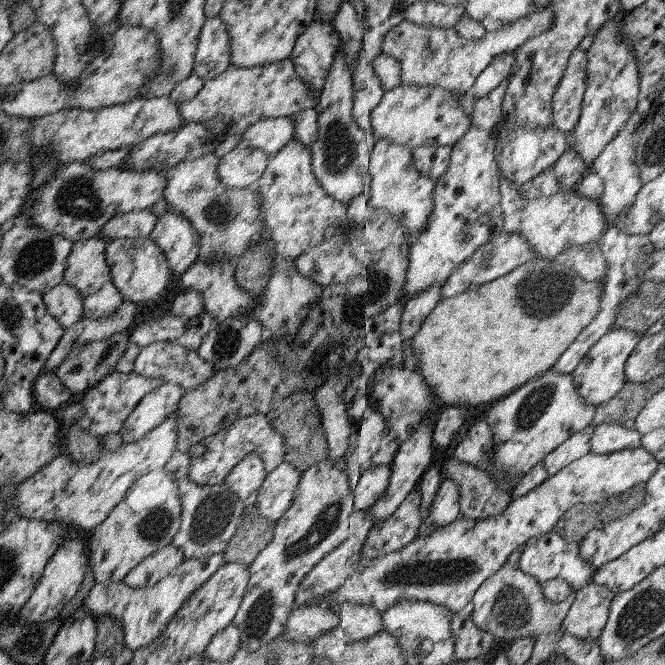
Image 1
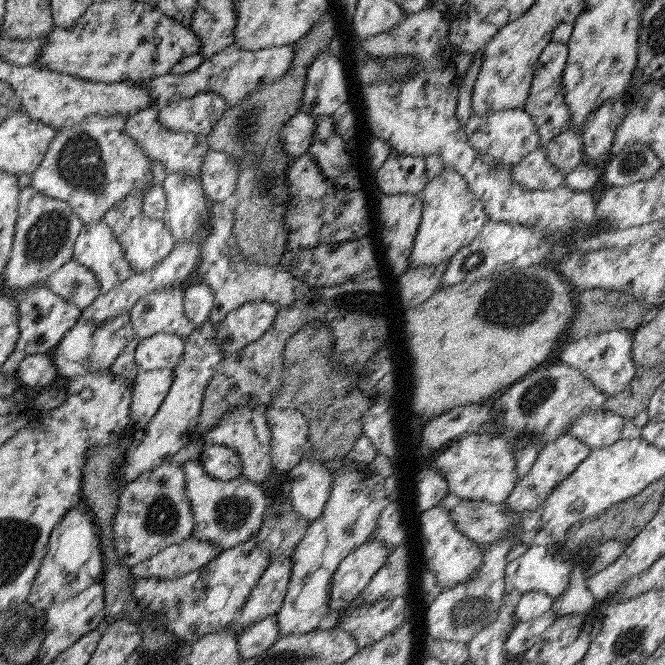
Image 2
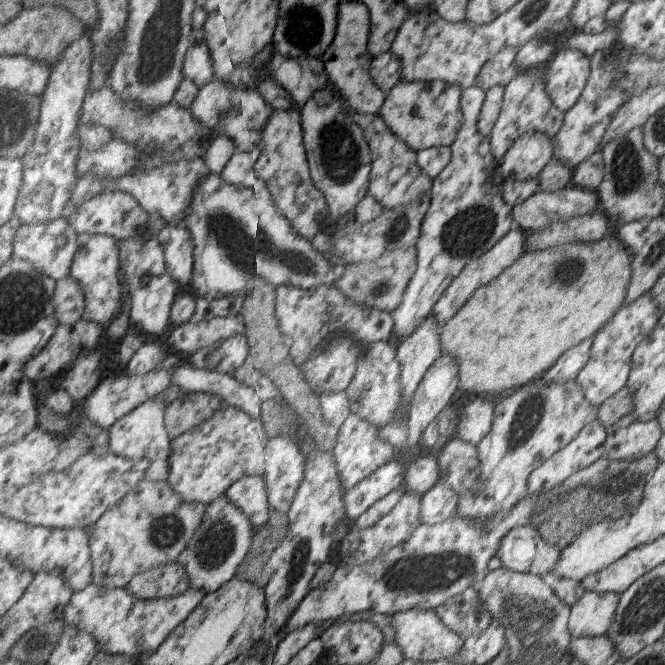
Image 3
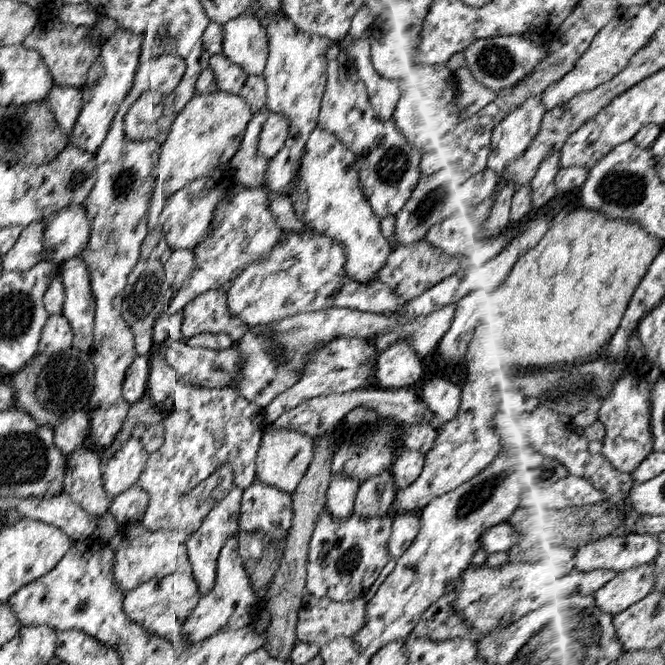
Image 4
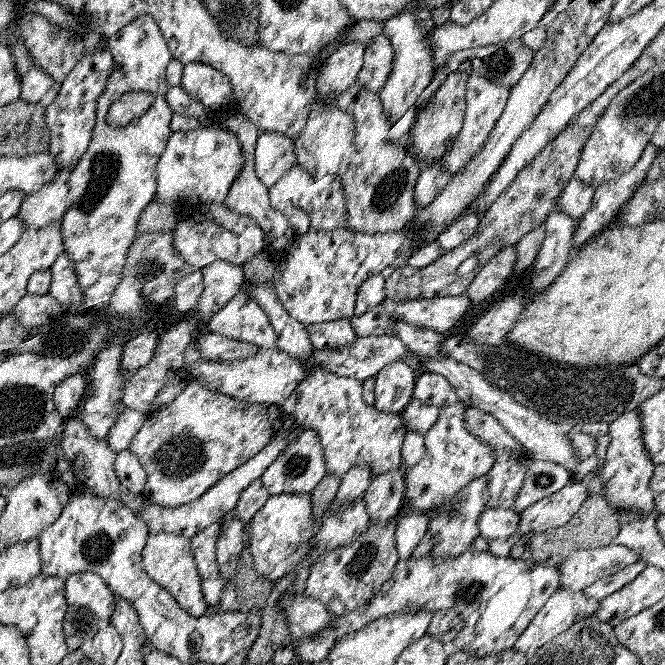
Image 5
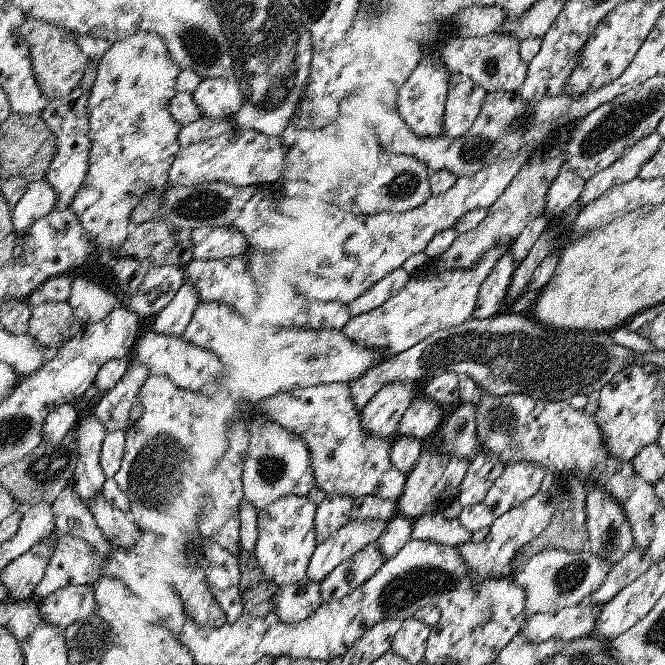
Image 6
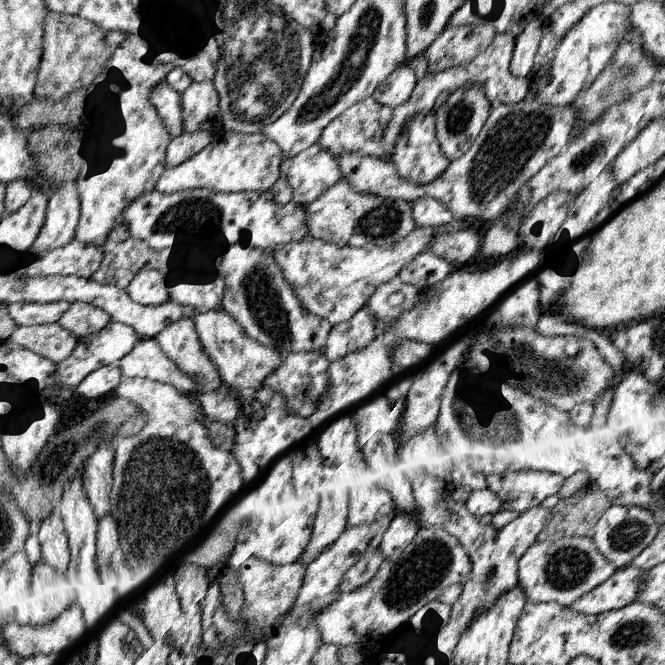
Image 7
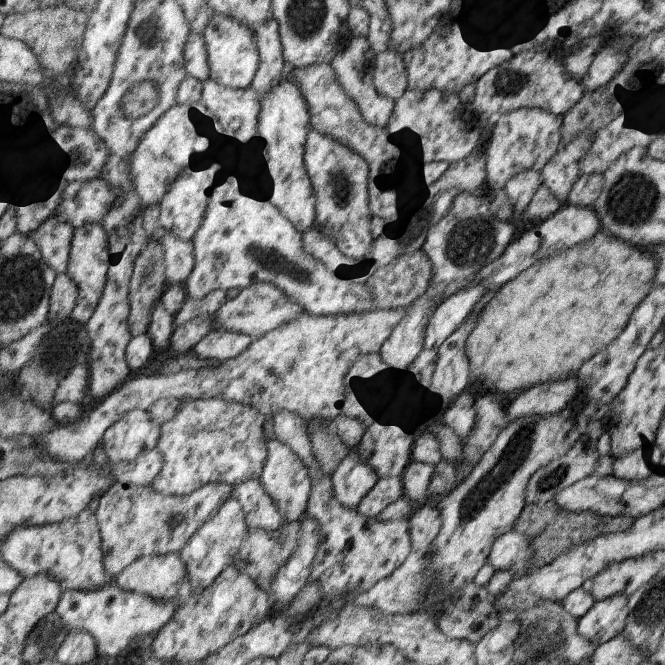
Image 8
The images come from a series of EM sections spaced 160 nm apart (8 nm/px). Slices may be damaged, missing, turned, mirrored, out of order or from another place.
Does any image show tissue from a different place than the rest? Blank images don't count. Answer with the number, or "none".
none

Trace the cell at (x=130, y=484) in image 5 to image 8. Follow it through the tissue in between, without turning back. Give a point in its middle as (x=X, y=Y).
(x=142, y=472)

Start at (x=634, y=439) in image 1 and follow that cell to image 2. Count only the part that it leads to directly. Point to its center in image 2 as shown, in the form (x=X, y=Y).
(x=600, y=429)

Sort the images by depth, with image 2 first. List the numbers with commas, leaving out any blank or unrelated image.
2, 1, 3, 8, 4, 5, 6, 7

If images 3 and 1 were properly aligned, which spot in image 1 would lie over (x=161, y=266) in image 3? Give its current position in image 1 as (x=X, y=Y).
(x=155, y=266)

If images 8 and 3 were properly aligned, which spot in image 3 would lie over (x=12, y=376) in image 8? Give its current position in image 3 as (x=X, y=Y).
(x=13, y=387)

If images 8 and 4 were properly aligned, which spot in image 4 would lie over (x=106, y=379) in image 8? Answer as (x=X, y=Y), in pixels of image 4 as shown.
(x=107, y=410)

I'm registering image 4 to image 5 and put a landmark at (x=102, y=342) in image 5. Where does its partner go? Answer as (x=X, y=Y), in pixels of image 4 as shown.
(x=101, y=382)

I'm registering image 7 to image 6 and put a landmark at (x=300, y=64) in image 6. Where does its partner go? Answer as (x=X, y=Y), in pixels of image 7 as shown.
(x=288, y=72)

